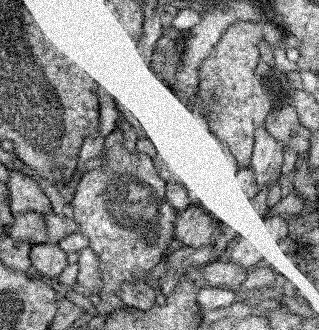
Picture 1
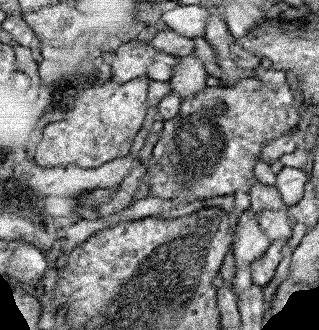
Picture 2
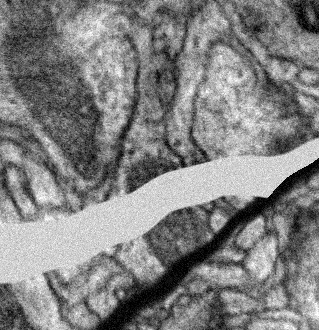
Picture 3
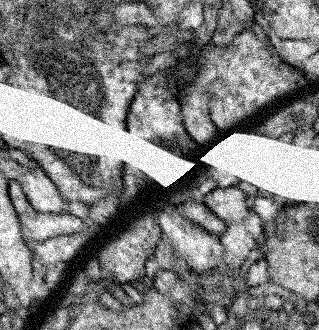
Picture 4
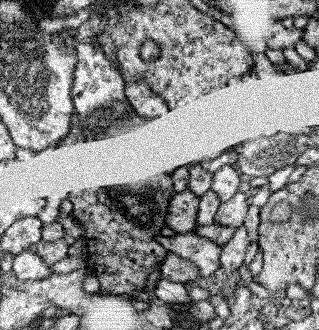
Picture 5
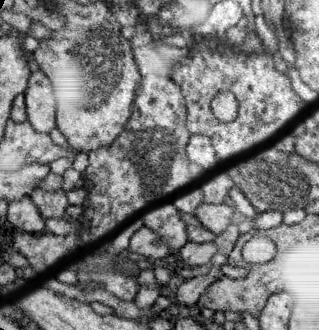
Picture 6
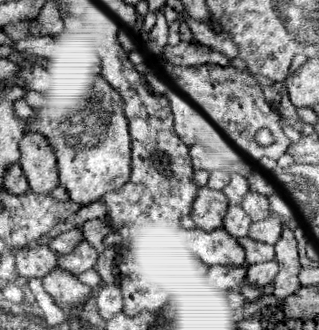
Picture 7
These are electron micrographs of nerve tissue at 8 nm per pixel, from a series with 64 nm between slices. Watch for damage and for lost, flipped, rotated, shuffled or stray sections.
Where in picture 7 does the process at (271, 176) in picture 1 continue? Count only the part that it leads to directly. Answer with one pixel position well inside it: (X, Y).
(256, 206)

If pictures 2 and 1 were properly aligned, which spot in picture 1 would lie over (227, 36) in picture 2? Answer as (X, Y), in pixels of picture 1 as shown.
(203, 283)

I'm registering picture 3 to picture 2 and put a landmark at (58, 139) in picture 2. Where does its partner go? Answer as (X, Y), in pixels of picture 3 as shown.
(236, 77)

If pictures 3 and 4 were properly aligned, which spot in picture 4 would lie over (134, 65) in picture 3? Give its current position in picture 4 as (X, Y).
(150, 50)

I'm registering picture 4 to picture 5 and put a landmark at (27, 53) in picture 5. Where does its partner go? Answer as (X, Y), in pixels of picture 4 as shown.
(82, 77)

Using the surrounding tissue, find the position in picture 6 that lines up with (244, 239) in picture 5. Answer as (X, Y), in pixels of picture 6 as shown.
(216, 249)

